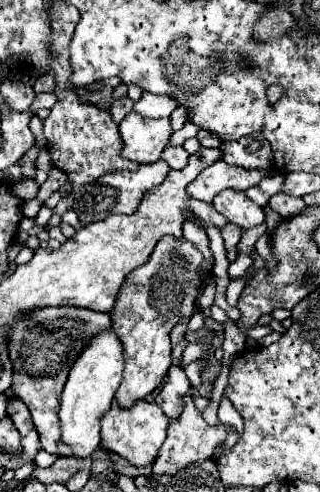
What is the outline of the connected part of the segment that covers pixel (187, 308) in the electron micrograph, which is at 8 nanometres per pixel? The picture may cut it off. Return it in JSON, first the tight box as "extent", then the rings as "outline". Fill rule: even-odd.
{"extent":[111,235,203,407],"outline":[[[165,235],[157,243],[151,259],[127,275],[117,295],[117,305],[111,311],[111,321],[123,341],[125,357],[123,381],[115,393],[121,407],[131,407],[131,403],[145,399],[163,383],[171,367],[169,333],[177,323],[189,323],[197,307],[195,301],[201,289],[201,275],[197,269],[201,263],[203,253],[191,241]]]}

